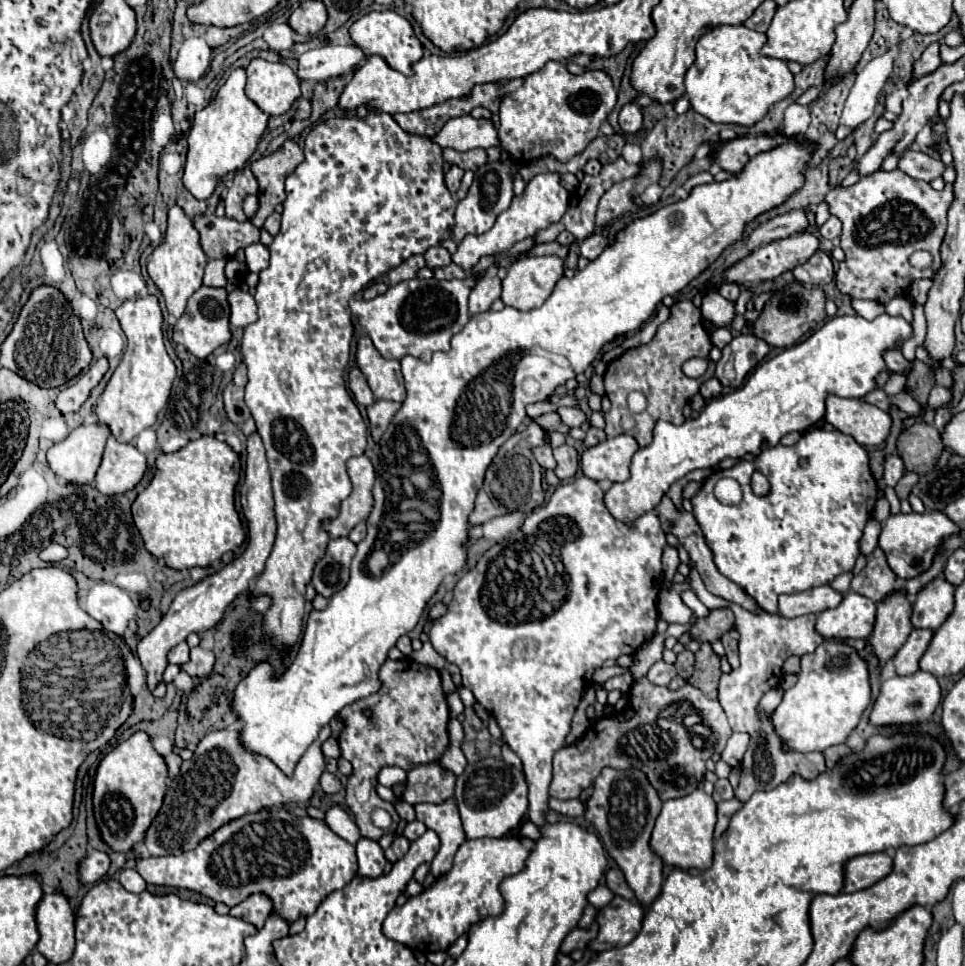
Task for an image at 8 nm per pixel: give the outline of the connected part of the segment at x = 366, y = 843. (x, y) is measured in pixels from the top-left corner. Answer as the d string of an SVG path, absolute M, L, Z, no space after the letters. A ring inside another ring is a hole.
M361 837L355 845L357 849L357 875L359 877L379 877L383 873L383 867L387 863L383 849L379 847L377 841Z

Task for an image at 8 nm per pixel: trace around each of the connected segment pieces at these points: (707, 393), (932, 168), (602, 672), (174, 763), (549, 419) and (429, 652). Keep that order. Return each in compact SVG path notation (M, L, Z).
M715 377L709 379L709 381L705 381L705 383L701 385L701 395L703 395L707 401L713 399L713 397L719 397L721 391L723 391L723 387L721 387L721 383L719 383Z
M905 151L903 155L899 155L899 165L897 165L903 173L907 173L913 179L921 179L921 181L933 181L935 177L943 175L945 165L927 155L927 153L919 153L919 151Z
M617 665L611 667L601 667L597 669L592 677L594 683L605 683L608 679L625 673L626 669Z
M171 752L168 755L164 756L166 765L168 767L168 775L170 778L175 778L179 776L180 773L180 766L182 763L181 757L174 753Z
M552 411L550 413L542 415L541 417L537 417L537 419L535 419L535 422L537 422L547 432L557 431L564 435L567 435L570 431L570 427L565 426L562 423L562 420L557 411Z
M425 641L419 651L413 651L411 659L417 661L417 663L423 663L423 665L429 665L429 667L433 667L437 671L441 671L447 665L447 661L433 649L433 645L429 641Z

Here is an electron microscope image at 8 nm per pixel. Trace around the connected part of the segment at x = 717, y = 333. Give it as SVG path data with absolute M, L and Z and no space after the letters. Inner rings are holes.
M719 327L719 329L715 329L715 331L711 333L711 342L715 347L719 347L719 349L723 349L731 339L733 339L733 335L731 335L731 331L725 329L725 327Z

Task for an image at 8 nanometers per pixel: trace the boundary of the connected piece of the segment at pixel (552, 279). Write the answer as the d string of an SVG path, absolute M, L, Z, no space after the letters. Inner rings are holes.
M533 255L517 259L507 271L501 293L503 303L521 311L531 311L543 305L543 301L551 295L555 283L563 277L565 265L563 259L555 255Z

